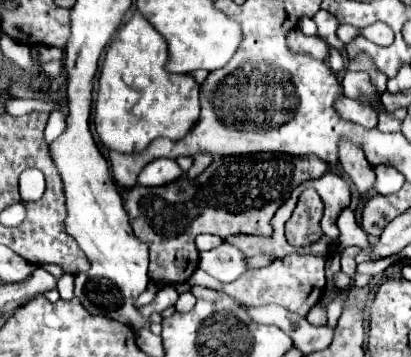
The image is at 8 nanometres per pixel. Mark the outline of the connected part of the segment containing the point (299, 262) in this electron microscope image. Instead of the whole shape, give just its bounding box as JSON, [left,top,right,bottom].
[188,254,326,316]

